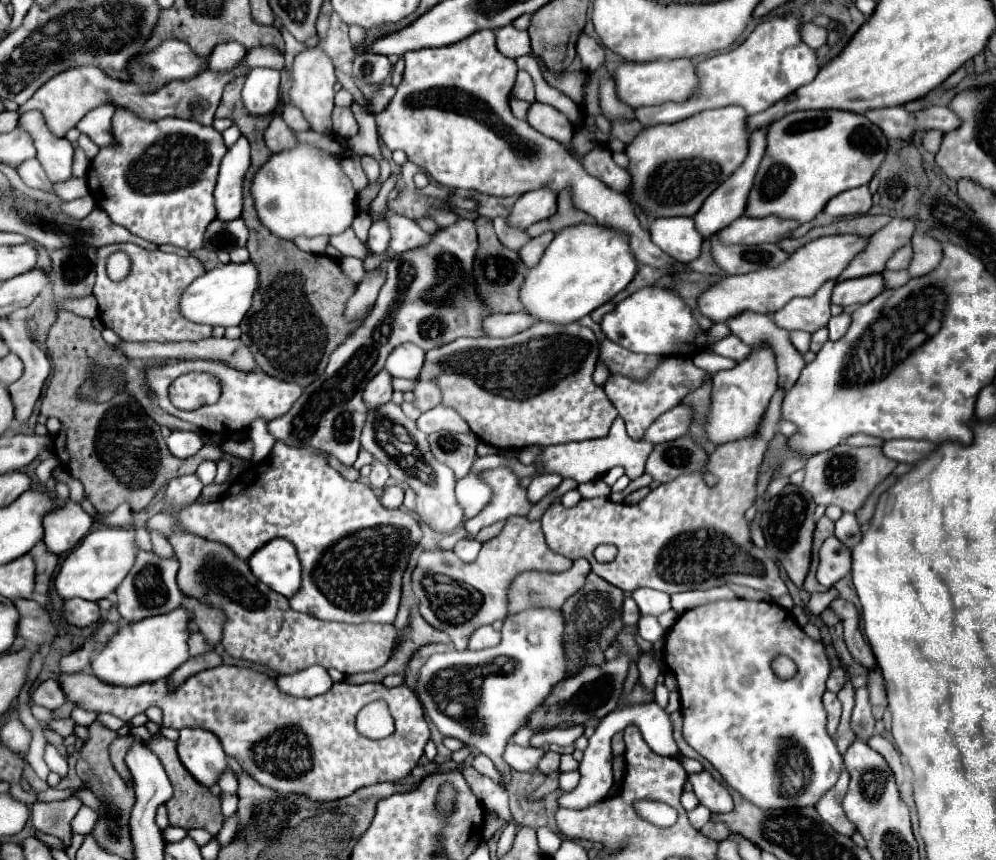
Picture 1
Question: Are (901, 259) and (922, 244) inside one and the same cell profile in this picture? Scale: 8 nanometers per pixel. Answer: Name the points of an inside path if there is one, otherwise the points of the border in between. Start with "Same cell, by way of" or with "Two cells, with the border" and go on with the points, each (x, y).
Two cells, with the border (908, 269), (908, 267), (910, 266), (910, 261), (913, 257), (913, 249), (910, 244)

